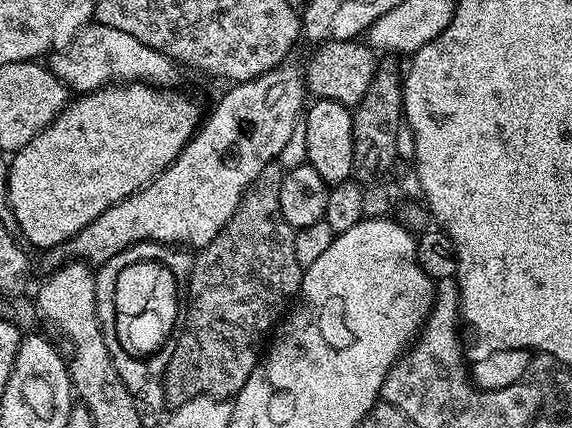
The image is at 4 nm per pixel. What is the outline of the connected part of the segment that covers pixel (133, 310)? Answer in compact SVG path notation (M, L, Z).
M139 260L121 267L118 283L114 285L114 306L119 317L121 345L132 350L136 350L136 347L144 348L147 344L153 344L153 349L160 350L167 345L164 343L167 342L168 335L169 340L173 335L182 308L181 297L180 300L176 297L176 284L178 277L156 260Z

